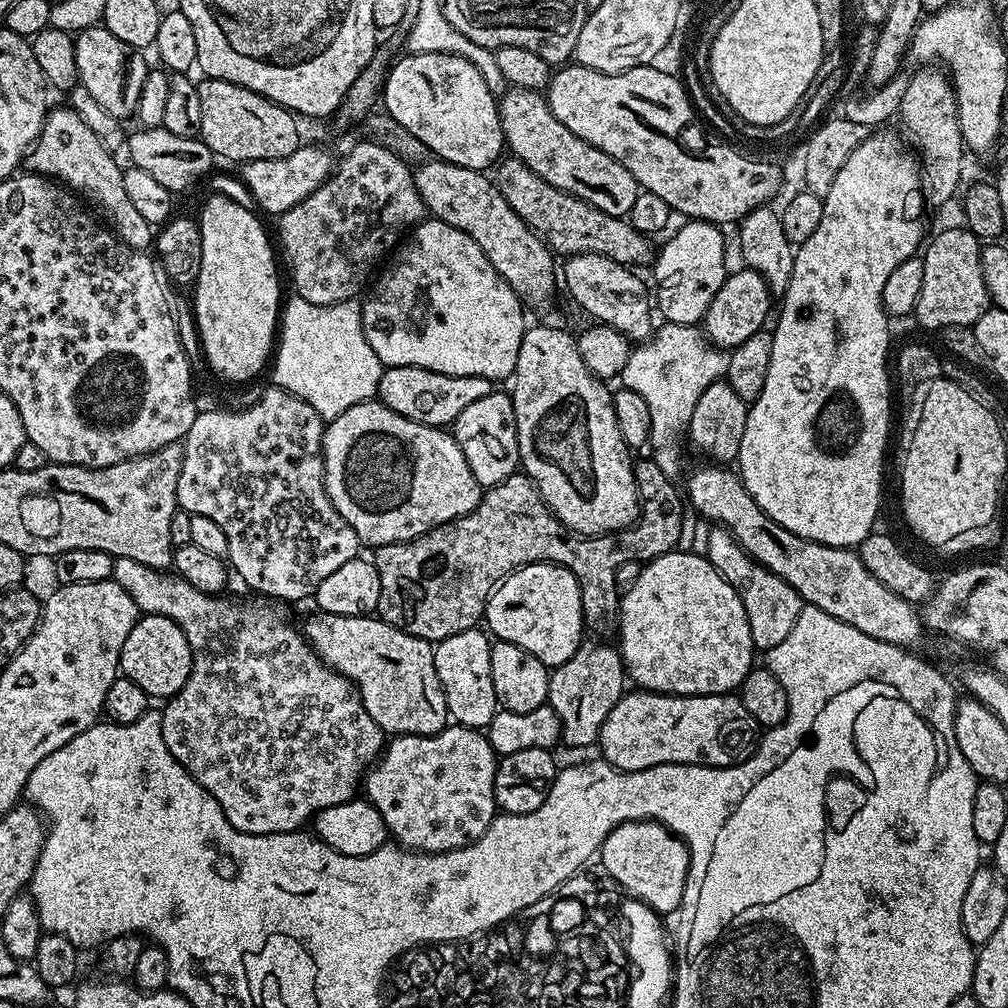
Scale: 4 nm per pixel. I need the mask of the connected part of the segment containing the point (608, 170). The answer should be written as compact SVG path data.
M509 87L499 97L498 107L504 142L515 159L530 166L538 178L546 178L550 186L558 186L560 192L568 192L611 216L627 217L638 191L630 170L610 158L610 154L590 146L590 142L578 138L578 134L566 130L566 126L554 118L547 99L539 91Z

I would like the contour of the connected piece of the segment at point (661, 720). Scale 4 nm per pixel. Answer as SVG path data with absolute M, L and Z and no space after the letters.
M628 690L610 710L600 731L599 755L619 772L646 770L659 764L701 764L730 768L742 764L758 743L758 725L739 695L665 696L662 692Z

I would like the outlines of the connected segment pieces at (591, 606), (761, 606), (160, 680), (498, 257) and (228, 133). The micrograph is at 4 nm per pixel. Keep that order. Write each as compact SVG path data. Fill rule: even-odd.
M651 458L637 459L632 469L636 475L636 489L640 491L640 517L632 527L623 531L600 536L570 534L561 525L559 518L548 509L542 494L536 489L536 483L529 476L517 474L487 489L470 514L439 524L426 534L415 536L413 540L404 540L401 544L383 544L374 552L374 563L380 579L379 619L423 640L442 641L448 636L462 634L477 627L496 585L511 576L516 569L525 564L547 562L568 568L570 574L576 576L576 581L580 584L580 596L584 598L585 625L592 626L600 619L615 621L618 616L616 571L631 560L647 562L673 551L681 533L682 522L686 519L686 504L682 499L681 489L679 492L674 481L666 478L662 470L658 470L658 462Z
M723 526L711 529L708 536L706 555L712 565L734 586L738 598L742 598L742 606L746 610L746 618L750 622L750 638L753 649L766 654L774 646L786 642L786 634L794 630L794 622L798 622L798 614L806 607L803 600L794 590L794 586L787 584L778 574L766 570L757 560L747 556L744 548Z
M141 615L134 630L130 630L130 635L126 637L126 646L122 646L120 672L138 682L150 698L171 698L182 690L191 669L192 651L186 642L186 634L182 634L176 623L165 616Z
M429 158L415 169L416 187L424 200L424 207L435 219L446 222L474 238L490 258L494 270L516 292L521 304L532 308L548 308L558 288L558 264L551 248L536 235L502 198L500 189L483 171L448 164L439 158Z
M204 78L197 83L196 89L198 98L202 98L202 126L198 136L217 157L225 156L235 162L286 158L301 148L297 117L282 105L225 80Z

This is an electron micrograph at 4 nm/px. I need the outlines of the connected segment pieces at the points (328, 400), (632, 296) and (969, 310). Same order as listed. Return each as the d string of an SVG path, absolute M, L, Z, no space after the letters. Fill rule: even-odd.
M295 294L289 296L278 324L271 383L302 402L310 402L325 422L338 418L350 406L373 399L379 393L385 365L366 340L361 305L356 300L315 304Z
M578 254L569 256L562 264L562 284L568 287L572 300L588 316L593 316L593 321L599 322L627 336L629 341L644 342L652 335L654 323L652 324L652 312L654 316L654 304L650 299L650 288L644 285L640 276L635 276L633 269L627 264L619 264L602 254Z
M959 227L942 229L923 249L922 294L918 294L914 320L924 328L971 326L990 306L986 278L982 278L982 242L967 227Z

